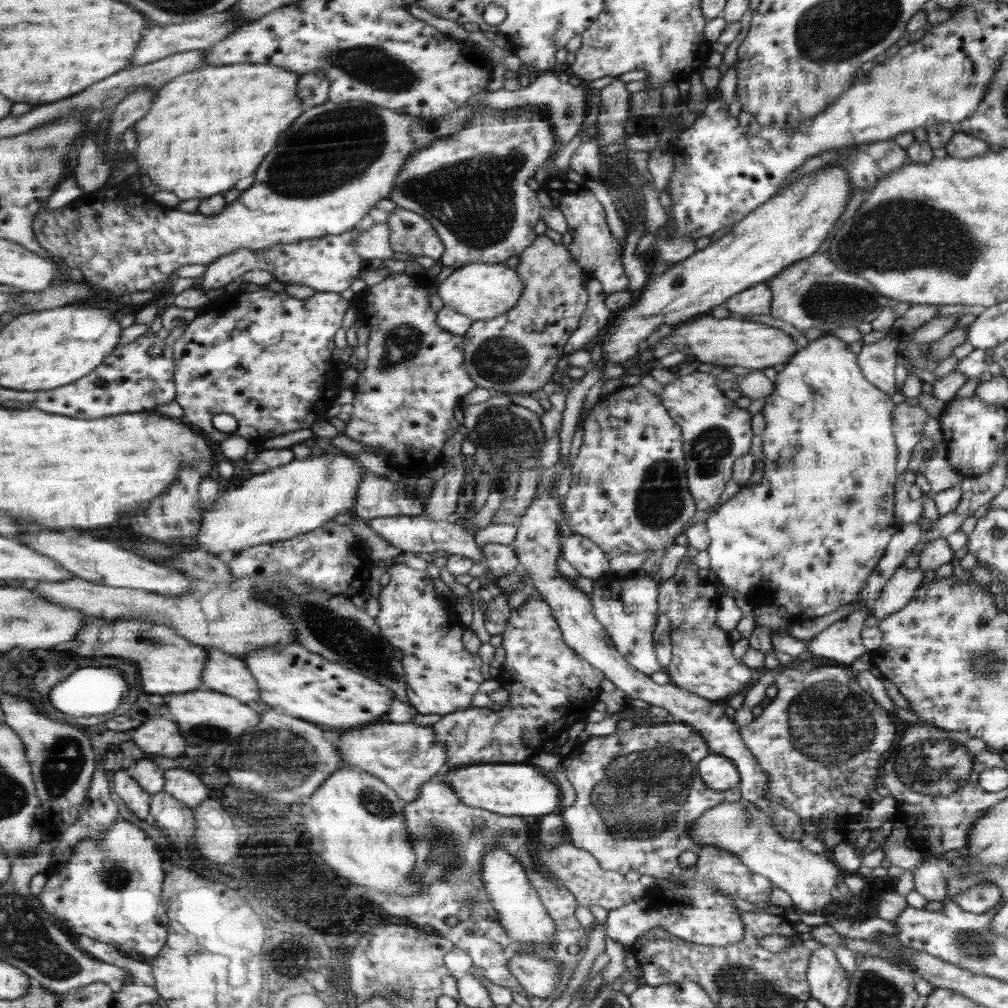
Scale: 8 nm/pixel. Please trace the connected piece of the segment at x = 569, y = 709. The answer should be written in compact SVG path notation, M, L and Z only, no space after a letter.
M535 593L510 614L506 630L502 633L501 646L505 650L505 660L497 679L510 696L506 708L495 712L491 707L470 707L444 715L433 725L438 742L446 748L445 763L452 768L476 763L527 762L534 754L544 752L548 742L556 742L558 736L567 732L572 724L580 721L587 723L594 704L600 702L598 697L603 692L600 684L605 678L604 673L566 644L556 614L548 602L535 596Z

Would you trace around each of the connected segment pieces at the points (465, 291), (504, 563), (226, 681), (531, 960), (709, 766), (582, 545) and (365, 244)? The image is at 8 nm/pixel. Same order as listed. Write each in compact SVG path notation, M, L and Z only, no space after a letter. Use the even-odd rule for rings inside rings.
M470 263L456 267L433 291L439 294L444 306L452 307L473 321L490 320L506 314L516 306L524 292L524 279L518 276L516 268L502 266L502 263Z
M488 543L481 550L486 556L486 572L491 586L496 586L496 579L517 570L518 558L512 550L512 544Z
M218 647L208 649L210 662L204 672L204 690L224 692L246 703L260 699L261 688L244 660Z
M516 956L510 963L518 983L524 987L525 996L533 998L548 997L558 985L562 973L559 962L540 958L540 956Z
M711 753L700 762L701 779L711 789L728 792L739 786L741 775L737 765L729 757Z
M570 534L564 538L562 558L578 570L579 576L591 578L593 581L609 573L604 550L598 544L594 544L594 541L580 534Z
M386 222L372 223L368 230L364 230L354 242L352 247L360 257L370 263L381 263L384 260L396 259L394 249L390 247L390 227Z

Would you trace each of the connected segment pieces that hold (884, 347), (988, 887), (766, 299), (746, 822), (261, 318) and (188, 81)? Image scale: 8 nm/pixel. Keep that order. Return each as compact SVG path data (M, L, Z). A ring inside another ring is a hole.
M886 336L872 345L864 345L858 354L859 365L864 376L872 384L890 395L896 395L895 361L898 356L898 340L893 336Z
M992 881L981 882L951 898L954 903L961 905L968 914L978 915L990 910L1001 899L1001 889L995 886Z
M758 283L752 288L738 292L738 295L730 296L725 300L724 306L732 312L736 318L744 316L762 316L770 314L770 304L772 304L772 289L768 283Z
M744 797L708 809L692 824L689 838L695 844L733 853L753 874L768 878L774 887L784 890L794 906L804 913L816 913L832 902L832 890L838 888L844 876L844 872L824 855L806 850L805 841L788 840L779 833L769 812L763 812Z
M267 288L254 292L241 292L239 301L235 306L228 307L227 310L219 311L211 307L200 314L199 317L186 328L186 331L177 343L173 346L177 361L177 402L183 407L185 416L190 424L202 434L204 434L215 447L219 448L221 442L232 436L240 436L255 447L266 442L266 440L278 440L278 436L290 436L290 432L298 432L298 429L312 428L314 421L323 418L330 406L335 404L339 395L338 386L332 384L334 380L334 366L332 366L332 350L334 346L334 334L342 324L342 318L346 310L350 308L350 302L344 300L337 292L318 292L306 299L294 298L286 292L275 292ZM226 412L237 419L237 429L233 432L222 432L214 426L214 418L218 414Z
M268 63L208 65L178 76L159 90L150 114L134 126L138 146L132 151L133 159L140 164L140 176L150 183L162 184L162 189L174 192L180 200L203 200L237 188L242 179L254 175L264 156L276 146L280 132L304 112L297 94L299 79L298 72Z

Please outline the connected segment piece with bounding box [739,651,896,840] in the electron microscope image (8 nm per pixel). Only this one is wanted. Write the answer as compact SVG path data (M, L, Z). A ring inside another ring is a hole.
M867 651L846 668L824 664L822 667L816 666L806 672L798 671L794 665L784 671L780 670L774 679L778 689L776 697L772 698L760 716L754 717L752 722L744 727L739 727L746 748L751 750L760 768L770 778L766 783L768 786L766 799L770 800L770 803L784 805L798 814L806 840L817 835L819 821L824 813L830 811L837 813L841 818L839 827L844 830L851 821L861 820L877 799L876 780L880 780L882 776L882 768L878 768L878 764L882 754L892 748L892 742L896 738L896 728L876 726L876 736L874 736L870 708L880 708L880 706L857 682L858 671L870 670L872 666L873 658L870 651ZM872 736L874 736L872 750L864 750Z

